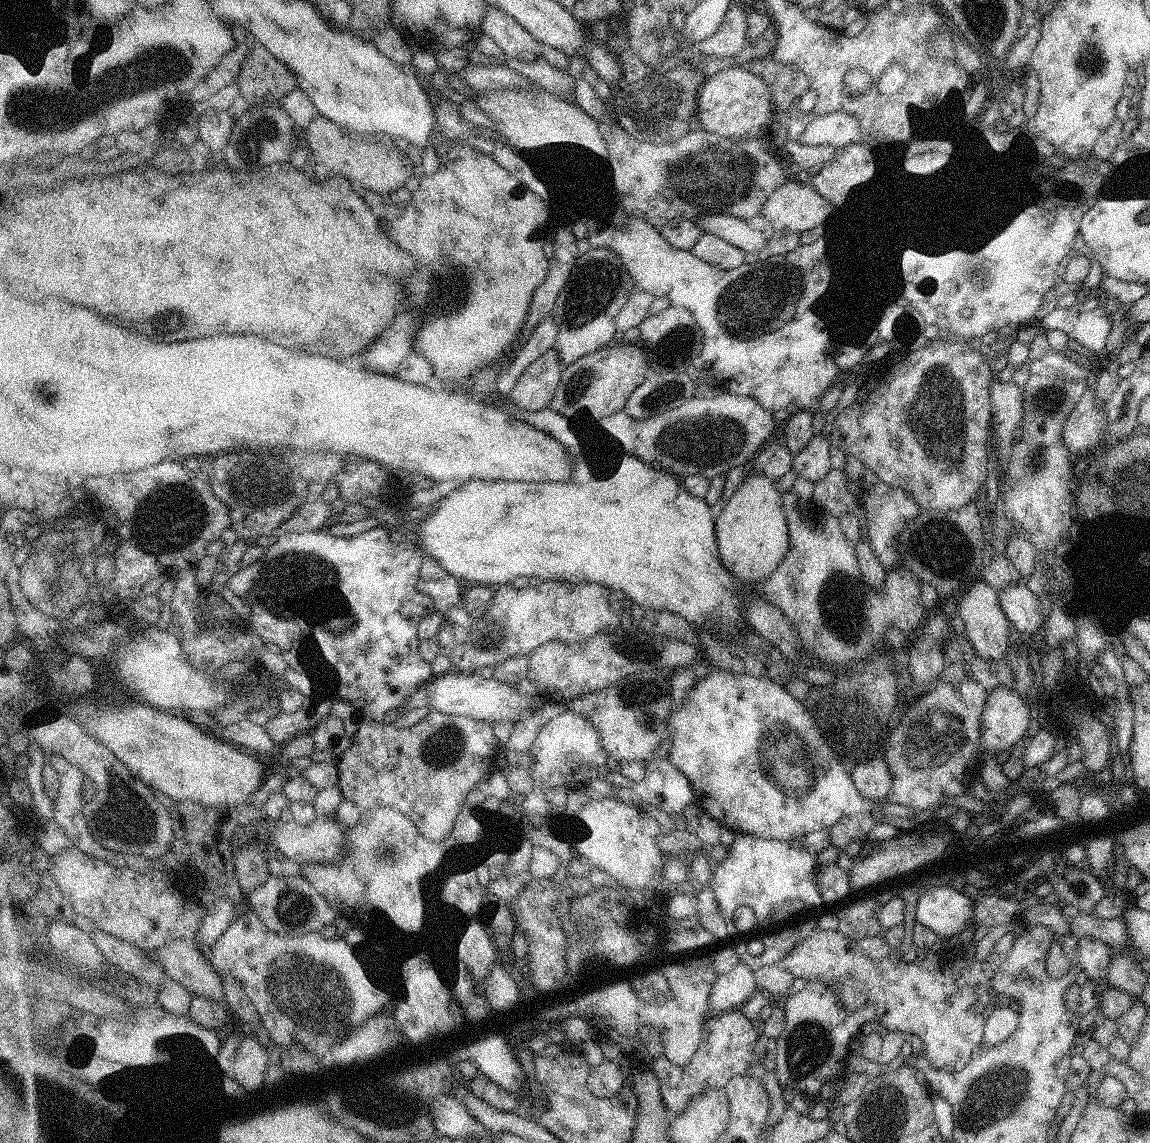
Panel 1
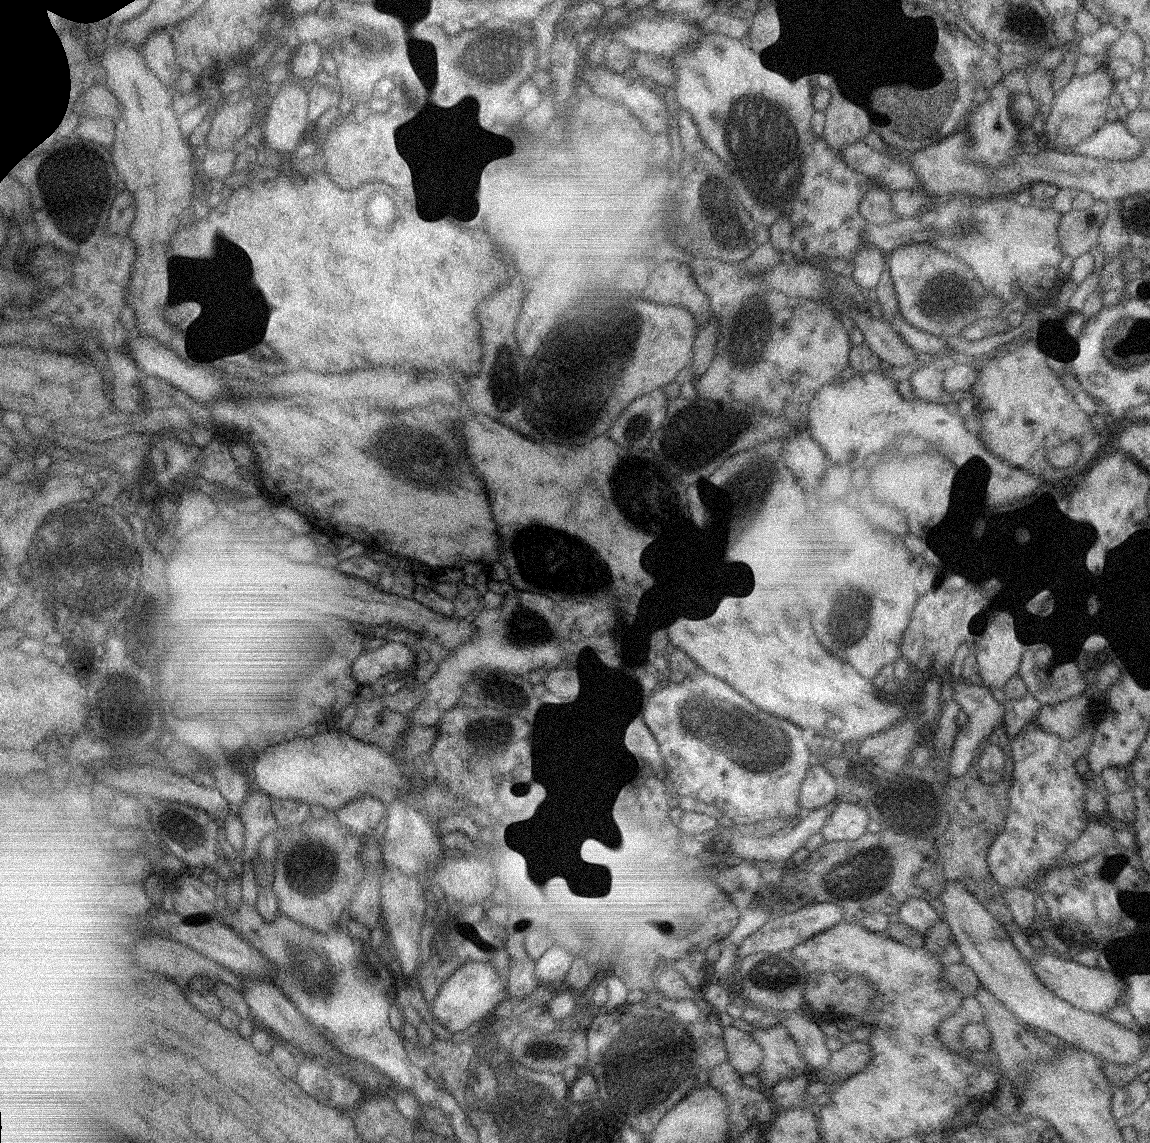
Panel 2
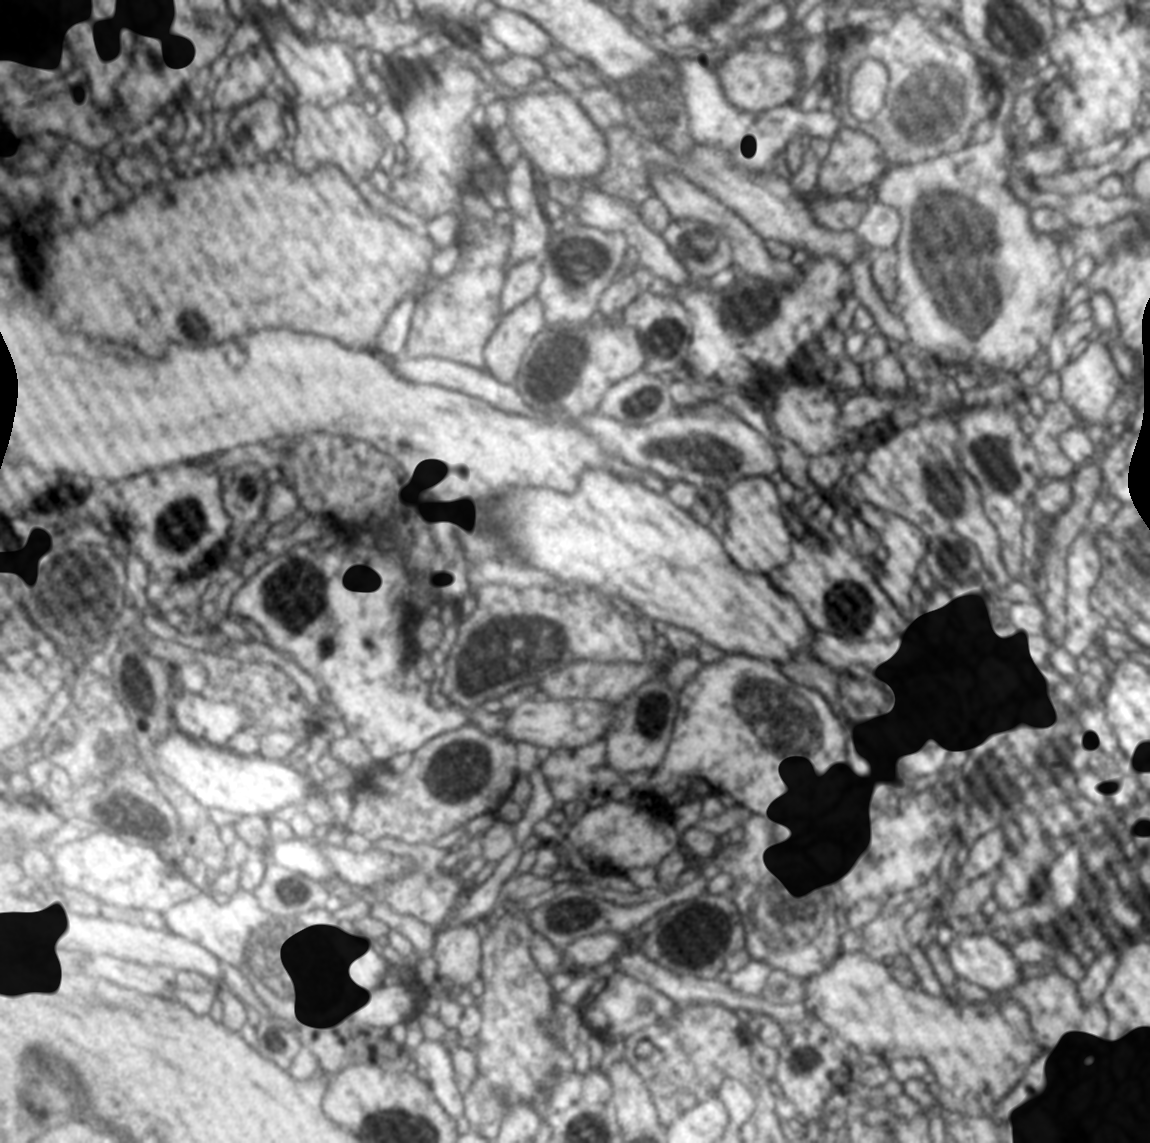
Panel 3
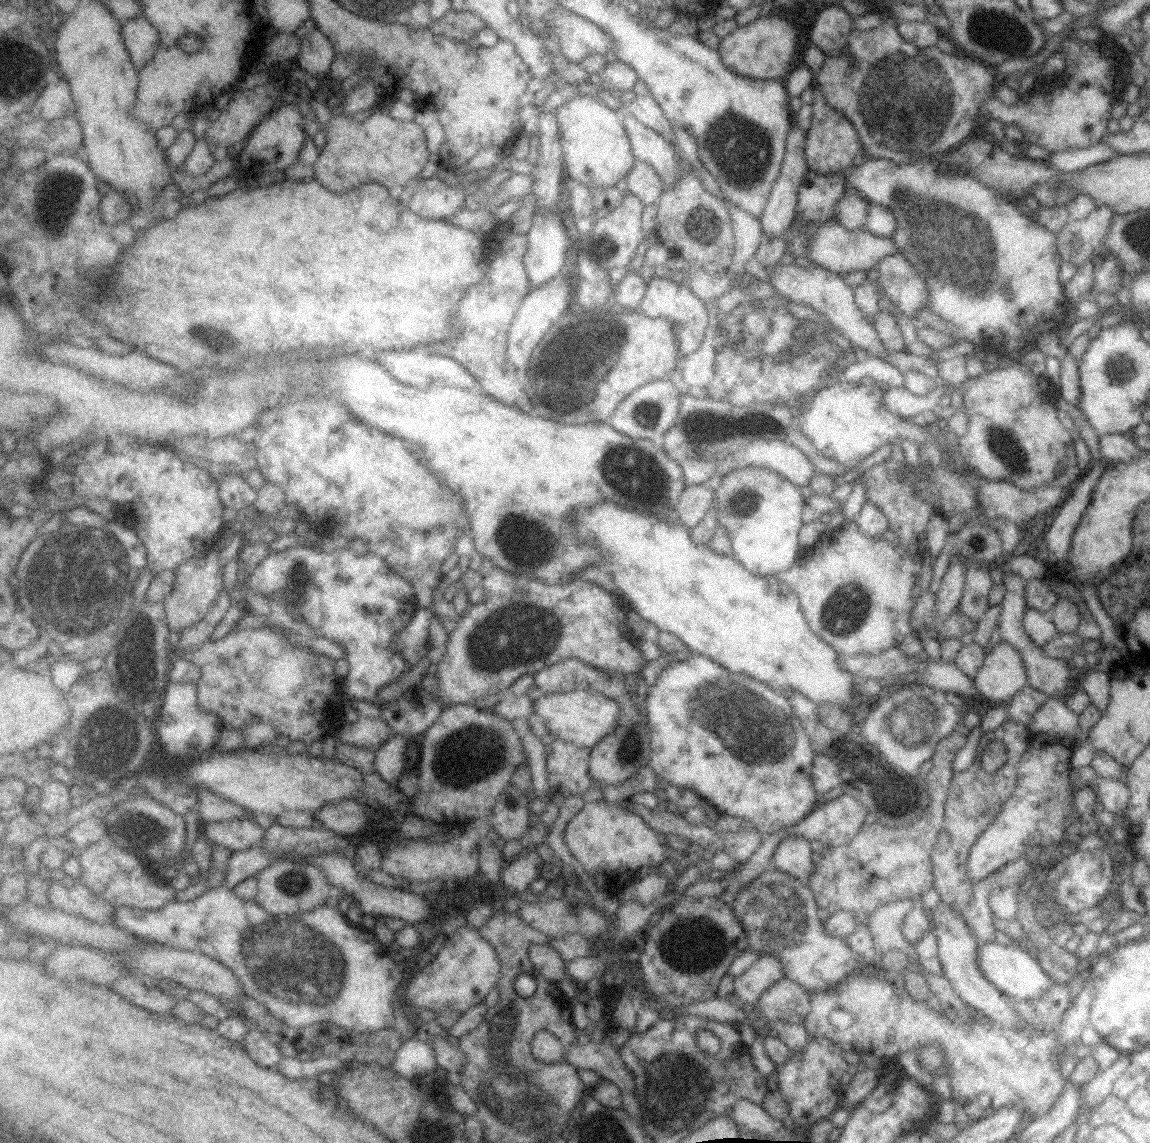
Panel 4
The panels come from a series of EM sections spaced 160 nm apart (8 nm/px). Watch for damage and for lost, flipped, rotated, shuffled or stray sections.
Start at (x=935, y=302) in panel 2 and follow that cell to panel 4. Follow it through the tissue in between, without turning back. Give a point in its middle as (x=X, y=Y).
(x=905, y=288)

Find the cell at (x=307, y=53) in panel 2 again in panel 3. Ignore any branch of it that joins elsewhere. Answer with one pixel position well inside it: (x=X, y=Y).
(x=303, y=17)

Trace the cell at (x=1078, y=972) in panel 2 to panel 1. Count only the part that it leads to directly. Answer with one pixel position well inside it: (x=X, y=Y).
(x=948, y=914)

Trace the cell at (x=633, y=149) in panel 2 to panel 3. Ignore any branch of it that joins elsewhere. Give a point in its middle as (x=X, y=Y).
(x=557, y=135)

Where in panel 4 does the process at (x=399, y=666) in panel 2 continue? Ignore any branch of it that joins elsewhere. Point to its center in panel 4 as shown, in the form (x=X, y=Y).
(x=359, y=601)

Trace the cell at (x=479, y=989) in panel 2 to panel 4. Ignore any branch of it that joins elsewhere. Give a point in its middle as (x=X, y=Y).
(x=468, y=968)

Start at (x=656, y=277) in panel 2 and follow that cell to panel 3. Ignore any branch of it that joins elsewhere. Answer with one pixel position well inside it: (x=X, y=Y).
(x=666, y=334)

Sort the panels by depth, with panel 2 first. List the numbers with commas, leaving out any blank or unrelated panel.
2, 4, 3, 1

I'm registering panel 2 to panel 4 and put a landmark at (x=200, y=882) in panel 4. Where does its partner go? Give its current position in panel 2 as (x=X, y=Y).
(x=213, y=871)

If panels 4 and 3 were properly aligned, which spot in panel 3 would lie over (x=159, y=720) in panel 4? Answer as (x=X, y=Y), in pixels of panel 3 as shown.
(x=164, y=724)

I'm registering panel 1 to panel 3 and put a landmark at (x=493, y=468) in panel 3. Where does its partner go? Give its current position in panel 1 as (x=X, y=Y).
(x=516, y=477)

